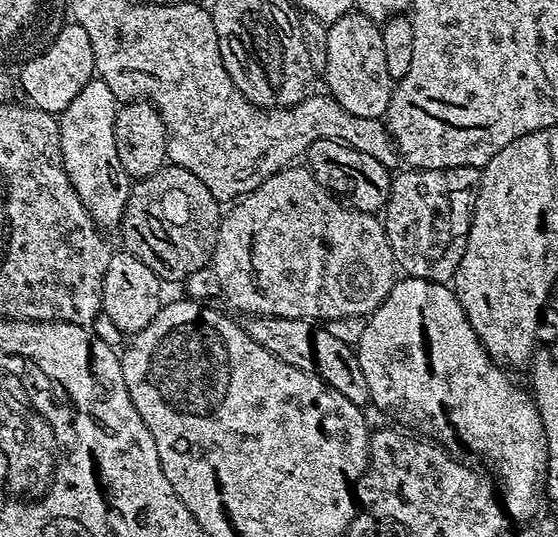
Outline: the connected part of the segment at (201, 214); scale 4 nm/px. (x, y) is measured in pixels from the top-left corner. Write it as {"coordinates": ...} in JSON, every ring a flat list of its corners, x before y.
{"coordinates":[[166,164,132,183,125,214,119,223,124,249,151,268,166,283,180,283,191,272,210,265,223,217,215,196,187,168]]}

